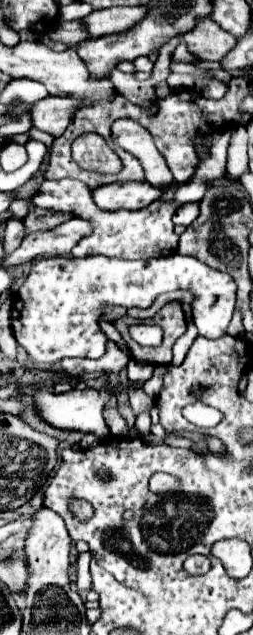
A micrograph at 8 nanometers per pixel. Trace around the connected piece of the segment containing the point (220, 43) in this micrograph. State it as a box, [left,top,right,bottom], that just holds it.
[180,17,236,61]

